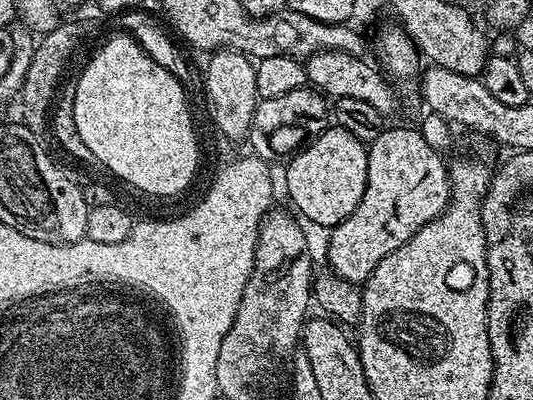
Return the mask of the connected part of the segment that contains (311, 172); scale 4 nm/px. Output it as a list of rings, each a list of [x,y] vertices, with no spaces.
[[[329,128],[313,138],[316,139],[305,150],[287,159],[290,203],[300,209],[301,219],[333,227],[358,208],[358,200],[362,200],[362,192],[366,192],[368,146],[339,128]]]

